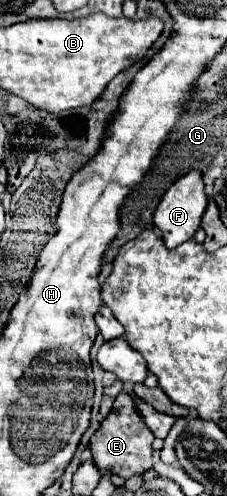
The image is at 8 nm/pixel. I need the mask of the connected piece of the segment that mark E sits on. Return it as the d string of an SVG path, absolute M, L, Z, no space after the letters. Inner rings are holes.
M123 390L117 396L113 410L101 422L99 430L91 436L91 442L89 442L97 468L111 470L111 472L119 474L121 478L131 478L133 474L143 474L143 472L151 470L151 464L153 464L151 462L151 456L153 456L151 442L155 440L155 436L143 424L143 418L139 418L139 412L135 412L135 400L131 400L131 396L133 394L129 390Z

